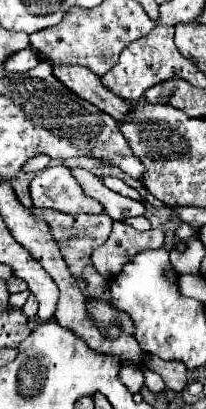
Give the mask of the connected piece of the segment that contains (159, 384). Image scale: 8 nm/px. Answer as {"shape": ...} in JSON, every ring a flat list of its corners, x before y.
{"shape":[[144,369,146,373,144,373,144,377,146,377,146,387,150,389,150,391,154,391,154,393,160,393,160,391,164,391,166,387,164,387,164,381,162,381,162,377,158,377,156,373,152,373,152,371,148,371,148,369]]}

